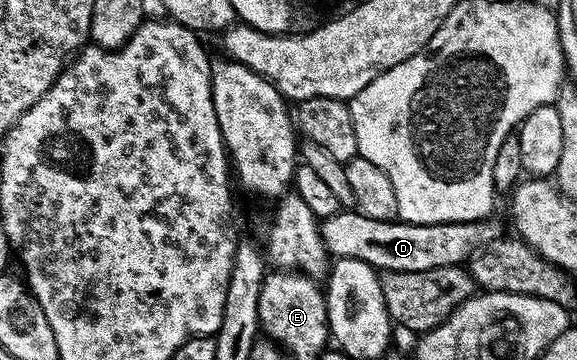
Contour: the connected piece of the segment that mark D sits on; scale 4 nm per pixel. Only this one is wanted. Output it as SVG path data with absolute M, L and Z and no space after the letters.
M340 211L321 222L322 238L331 258L347 257L368 263L375 271L432 271L449 265L465 266L475 253L503 236L494 219L481 221L445 221L417 225L395 219L368 219L357 211Z

